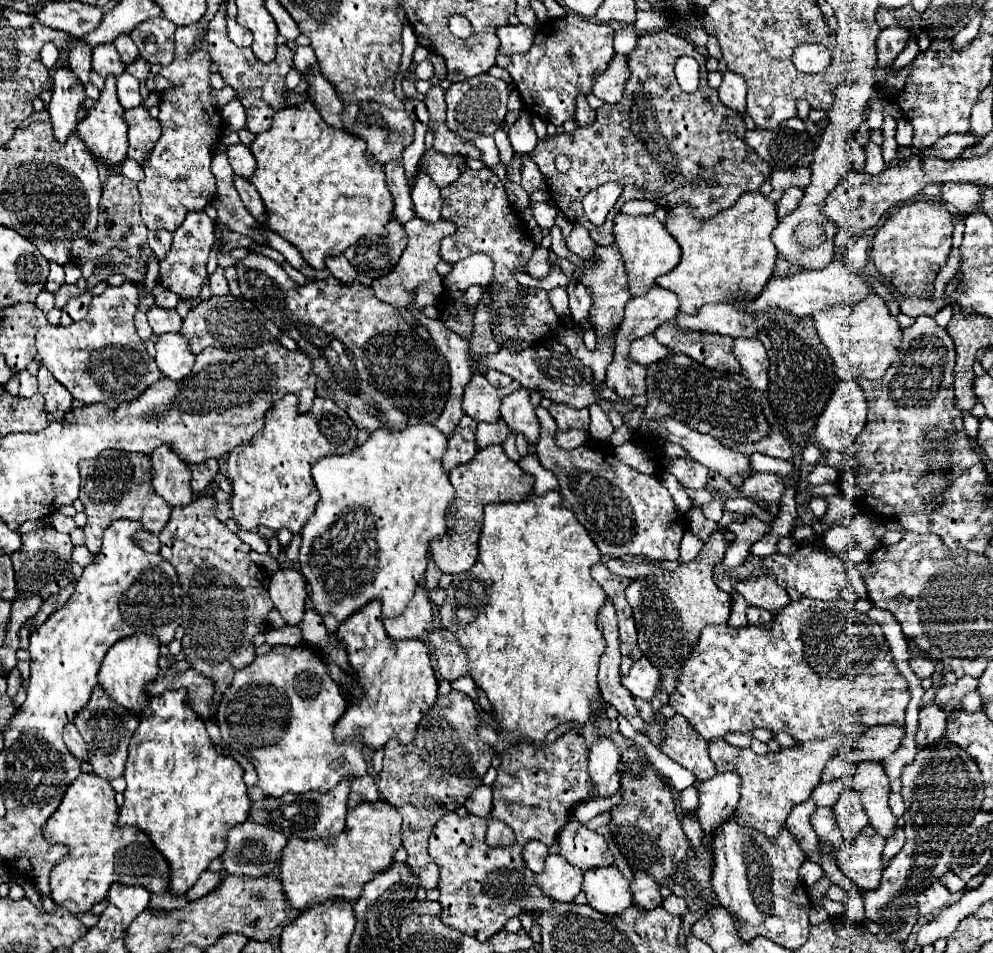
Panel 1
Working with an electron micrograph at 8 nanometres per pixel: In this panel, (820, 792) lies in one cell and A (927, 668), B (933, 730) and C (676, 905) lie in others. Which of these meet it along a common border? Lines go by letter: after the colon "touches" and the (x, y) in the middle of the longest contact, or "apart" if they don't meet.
A: apart
B: apart
C: apart

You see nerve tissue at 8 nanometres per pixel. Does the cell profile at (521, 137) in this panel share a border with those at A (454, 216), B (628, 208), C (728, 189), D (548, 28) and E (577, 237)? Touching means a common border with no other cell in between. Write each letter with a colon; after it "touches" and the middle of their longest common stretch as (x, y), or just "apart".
A: apart
B: apart
C: touches (535, 148)
D: touches (528, 112)
E: apart

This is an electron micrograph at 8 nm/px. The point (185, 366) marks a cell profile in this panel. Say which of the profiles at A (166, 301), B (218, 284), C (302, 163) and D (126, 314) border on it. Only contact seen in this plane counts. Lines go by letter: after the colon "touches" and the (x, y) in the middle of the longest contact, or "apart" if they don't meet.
A: apart
B: apart
C: apart
D: touches (158, 367)

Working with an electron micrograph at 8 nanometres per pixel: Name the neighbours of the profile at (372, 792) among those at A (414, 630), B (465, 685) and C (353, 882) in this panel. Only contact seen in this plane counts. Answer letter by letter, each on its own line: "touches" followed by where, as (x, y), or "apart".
A: apart
B: apart
C: touches (364, 801)

